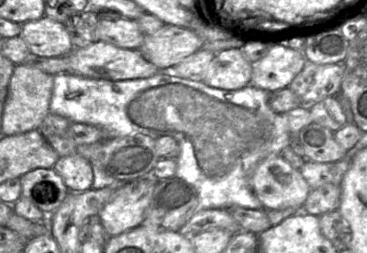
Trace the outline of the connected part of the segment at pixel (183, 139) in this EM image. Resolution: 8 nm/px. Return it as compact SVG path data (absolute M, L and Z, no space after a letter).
M71 72L58 73L53 75L53 90L49 104L49 113L63 116L72 122L88 124L104 129L110 139L122 138L128 135L142 133L154 137L172 136L177 140L180 146L179 156L176 158L177 169L175 176L182 178L191 184L198 197L198 209L228 209L233 205L250 209L263 209L263 205L255 195L251 187L251 174L256 165L269 155L279 155L282 150L289 146L291 134L287 125L285 114L278 114L271 110L268 105L269 92L260 89L254 85L248 85L237 90L223 90L208 86L202 81L193 81L181 78L172 72L158 72L148 78L138 78L130 80L107 80L83 77Z

